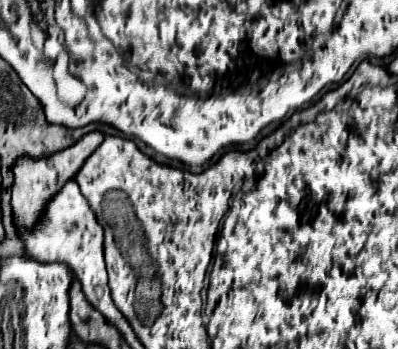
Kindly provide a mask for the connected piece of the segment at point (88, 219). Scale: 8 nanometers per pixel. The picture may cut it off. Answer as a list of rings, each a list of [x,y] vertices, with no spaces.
[[[76,181],[66,183],[62,191],[54,195],[54,199],[50,199],[42,219],[36,223],[36,227],[30,233],[22,231],[20,227],[16,229],[18,229],[18,235],[22,235],[22,241],[26,243],[26,253],[32,259],[42,261],[42,263],[54,263],[54,261],[66,263],[72,271],[76,271],[76,277],[82,283],[86,299],[98,311],[102,311],[106,319],[118,325],[118,309],[114,307],[114,301],[110,299],[108,275],[106,275],[106,263],[104,263],[104,247],[102,247],[104,229],[96,221],[96,215],[90,209],[84,195],[80,193],[80,187],[76,185]]]

